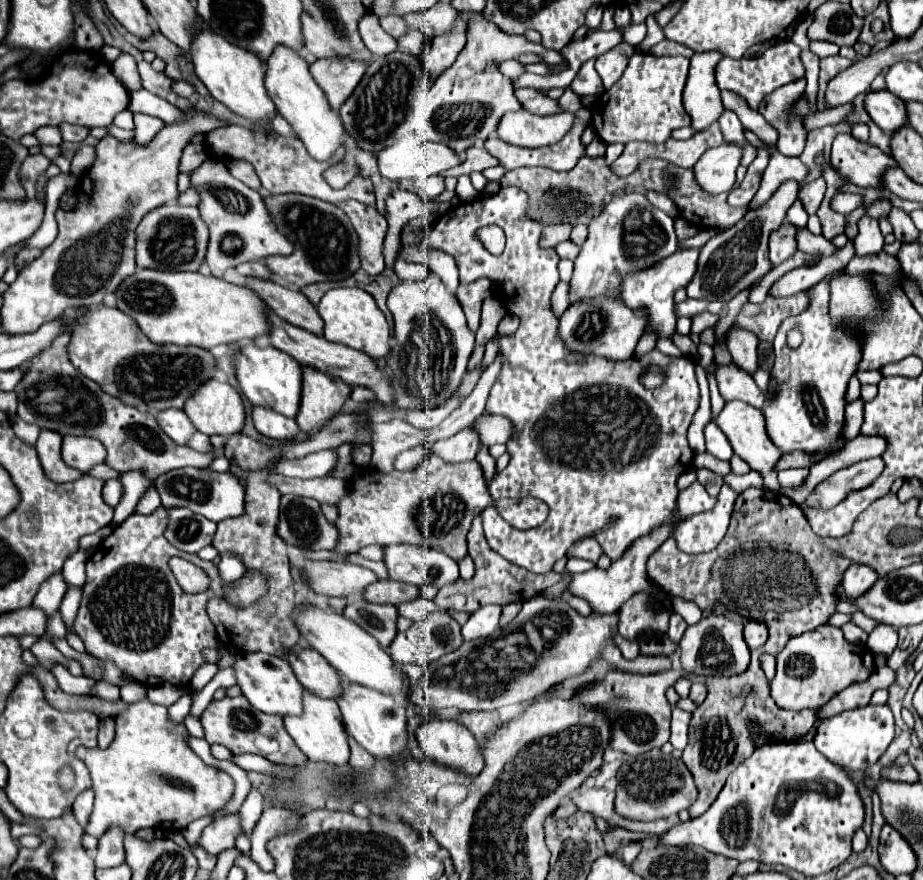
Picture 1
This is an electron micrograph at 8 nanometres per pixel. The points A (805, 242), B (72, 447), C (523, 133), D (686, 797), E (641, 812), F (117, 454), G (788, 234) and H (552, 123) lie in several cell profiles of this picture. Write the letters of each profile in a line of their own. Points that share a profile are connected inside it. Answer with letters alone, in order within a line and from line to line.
A
B
C H
D E
F
G

